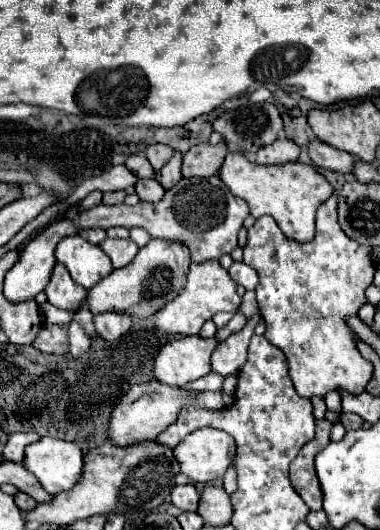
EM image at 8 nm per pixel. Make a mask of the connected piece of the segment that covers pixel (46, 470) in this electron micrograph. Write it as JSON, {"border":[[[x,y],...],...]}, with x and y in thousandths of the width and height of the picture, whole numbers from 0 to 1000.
{"border":[[[121,823],[68,845],[63,879],[132,932],[153,932],[195,921],[216,902],[221,857],[195,834]]]}

